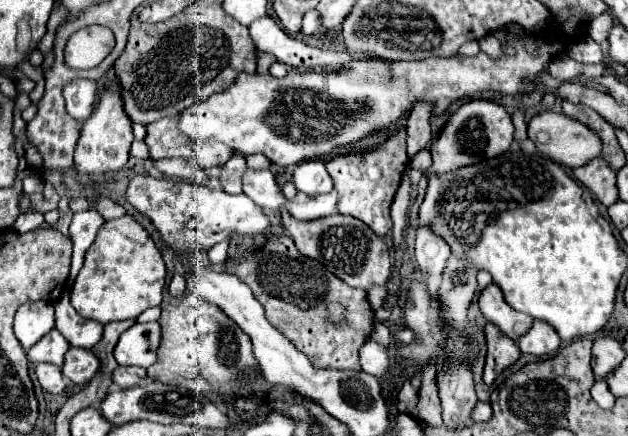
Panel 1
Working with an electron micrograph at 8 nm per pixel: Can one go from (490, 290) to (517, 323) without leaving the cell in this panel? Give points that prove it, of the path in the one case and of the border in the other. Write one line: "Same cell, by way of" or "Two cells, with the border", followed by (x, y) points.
Same cell, by way of (499, 314)

